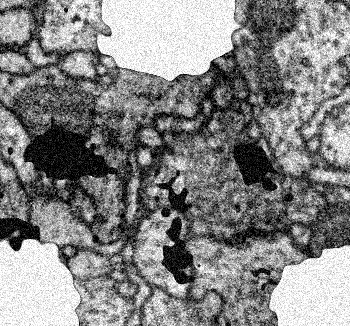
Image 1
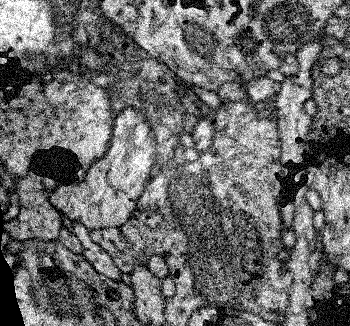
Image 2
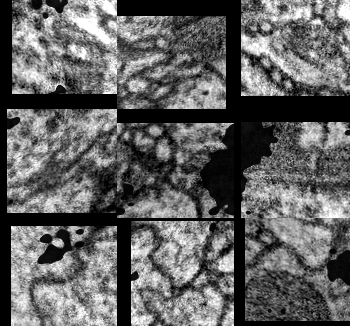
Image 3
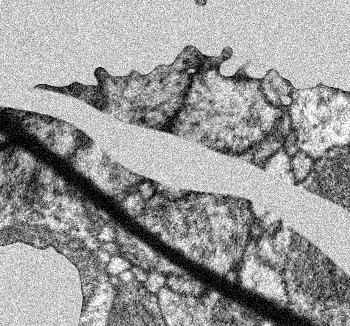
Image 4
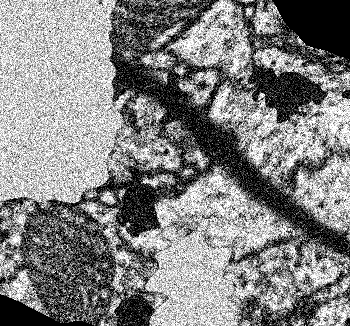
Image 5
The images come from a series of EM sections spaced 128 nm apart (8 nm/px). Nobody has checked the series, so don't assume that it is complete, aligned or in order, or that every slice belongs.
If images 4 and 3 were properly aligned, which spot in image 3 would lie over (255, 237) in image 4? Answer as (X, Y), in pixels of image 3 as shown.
(256, 233)

